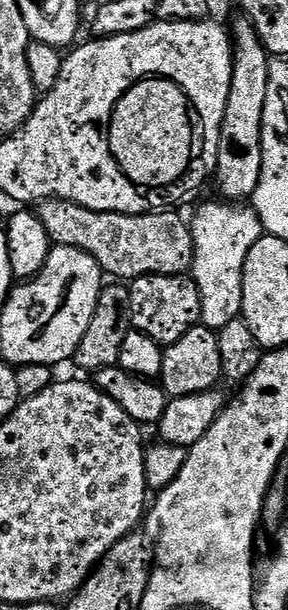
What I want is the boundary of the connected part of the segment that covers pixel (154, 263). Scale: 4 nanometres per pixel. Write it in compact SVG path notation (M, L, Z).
M48 198L46 202L38 203L37 213L54 245L77 248L93 256L104 275L111 277L112 274L115 280L134 280L147 274L186 275L195 258L190 225L186 221L182 222L175 212L93 212L72 202Z

